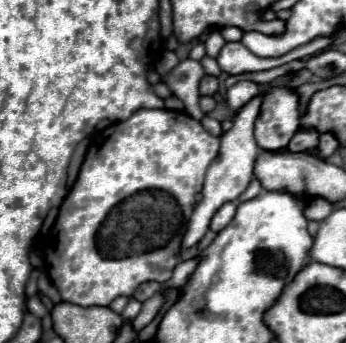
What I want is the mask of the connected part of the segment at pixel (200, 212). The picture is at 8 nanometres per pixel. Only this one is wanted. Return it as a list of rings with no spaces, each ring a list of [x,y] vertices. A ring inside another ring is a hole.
[[[256,95],[254,99],[250,99],[234,117],[234,125],[230,131],[222,133],[222,145],[220,145],[220,153],[218,157],[210,163],[208,173],[206,173],[206,181],[204,181],[204,191],[202,191],[202,201],[198,203],[198,207],[194,209],[190,221],[188,221],[188,231],[184,233],[182,239],[182,249],[188,249],[192,245],[196,245],[204,233],[208,231],[210,219],[214,217],[214,213],[228,201],[236,201],[248,187],[248,183],[254,177],[254,157],[258,157],[258,143],[254,141],[254,121],[258,117],[258,109],[262,105],[262,95]]]

